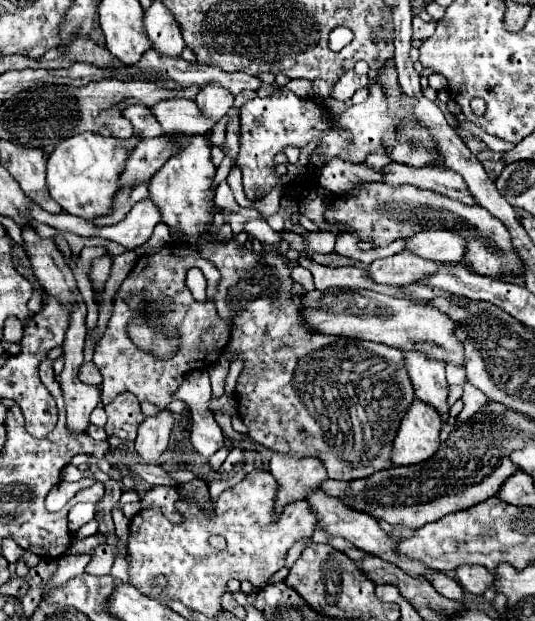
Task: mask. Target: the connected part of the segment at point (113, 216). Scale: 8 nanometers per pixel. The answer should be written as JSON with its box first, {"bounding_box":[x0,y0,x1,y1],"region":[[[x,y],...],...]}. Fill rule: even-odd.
{"bounding_box":[91,181,149,225],"region":[[[149,181],[147,183],[139,183],[139,185],[125,185],[119,193],[117,193],[117,201],[115,201],[115,207],[109,215],[105,217],[97,217],[93,219],[91,223],[95,225],[113,225],[113,223],[119,223],[125,219],[125,215],[131,211],[131,207],[141,201],[141,199],[147,199],[147,187],[149,187]]]}

